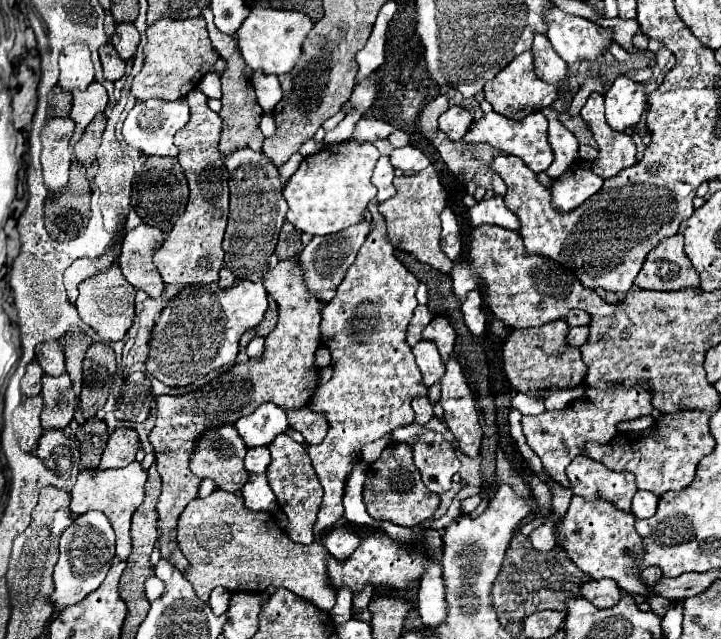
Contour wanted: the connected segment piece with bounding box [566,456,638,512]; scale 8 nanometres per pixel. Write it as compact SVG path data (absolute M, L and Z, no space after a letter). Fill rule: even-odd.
M574 458L568 466L570 490L582 498L604 498L612 502L618 510L630 512L632 498L638 492L636 480L632 474L626 472L612 472L606 470L600 462L590 458Z

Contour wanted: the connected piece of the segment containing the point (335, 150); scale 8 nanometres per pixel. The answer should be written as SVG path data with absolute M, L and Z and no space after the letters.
M342 142L334 146L326 146L322 152L304 158L296 174L290 178L288 186L284 188L284 200L288 202L288 222L294 224L296 230L308 232L312 236L326 236L336 234L358 220L362 220L362 212L368 208L368 202L376 196L376 186L372 184L372 170L380 158L380 152L374 144L356 144L356 142Z

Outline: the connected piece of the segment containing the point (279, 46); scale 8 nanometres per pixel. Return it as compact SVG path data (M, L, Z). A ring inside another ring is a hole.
M258 6L244 20L236 38L240 52L252 70L262 70L266 74L280 76L290 72L294 68L294 62L298 62L302 54L302 42L310 28L312 22L308 22L308 18L304 14L298 14L296 10L274 10Z

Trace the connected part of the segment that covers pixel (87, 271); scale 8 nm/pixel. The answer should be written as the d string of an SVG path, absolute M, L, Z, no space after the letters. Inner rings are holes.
M112 242L110 248L108 248L102 256L98 256L98 258L94 258L94 260L90 260L90 258L78 258L78 260L64 272L64 286L66 286L66 290L68 290L70 302L74 302L74 300L78 298L78 284L84 282L86 278L94 276L96 272L102 272L102 270L110 268L112 262L118 258L118 254L120 254L120 248L116 248L116 242Z

